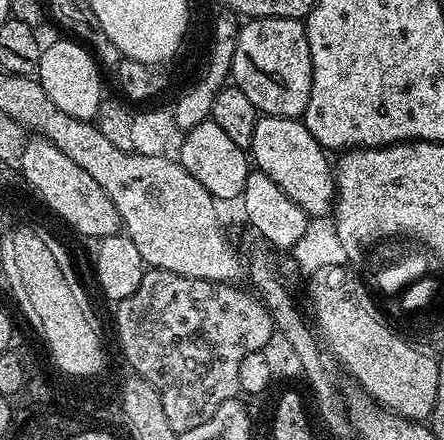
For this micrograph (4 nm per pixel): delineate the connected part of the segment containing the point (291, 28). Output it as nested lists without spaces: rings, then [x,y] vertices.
[[[260,16],[251,18],[240,27],[237,36],[237,46],[233,50],[233,66],[231,67],[231,80],[234,87],[241,90],[241,94],[245,94],[245,98],[249,98],[249,102],[253,102],[255,111],[265,116],[294,116],[302,117],[305,106],[309,106],[309,94],[311,93],[311,75],[313,74],[313,62],[309,54],[309,42],[307,41],[307,30],[302,19],[294,20],[293,18],[281,18],[280,16]]]

